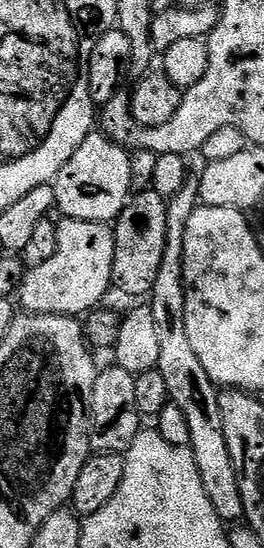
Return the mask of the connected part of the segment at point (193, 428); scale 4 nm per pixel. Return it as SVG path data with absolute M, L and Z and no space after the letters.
M157 285L150 292L150 306L160 344L155 370L160 371L166 381L169 400L174 407L176 403L177 409L184 414L184 423L188 426L187 442L202 477L202 489L206 489L206 497L210 497L210 505L214 505L218 517L225 524L236 525L244 519L244 506L242 493L238 489L238 477L234 473L234 461L230 461L230 449L226 445L222 429L218 388L206 369L202 369L202 361L198 361L194 348L190 346L190 337L186 337L186 299L183 286L164 286Z

